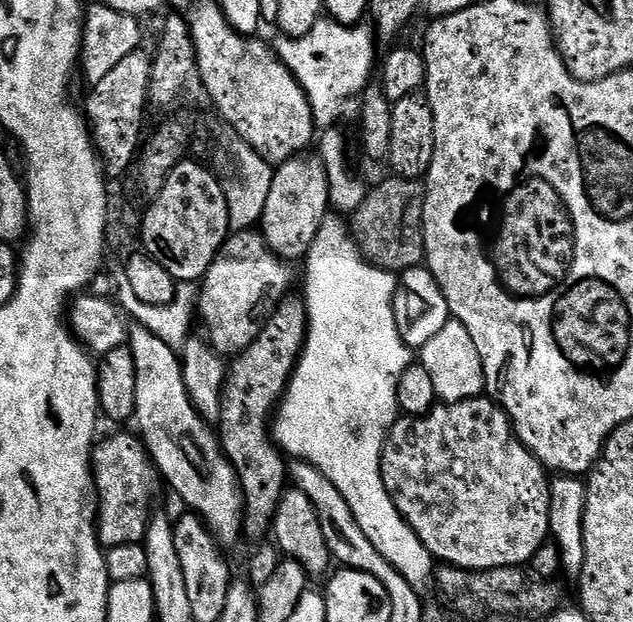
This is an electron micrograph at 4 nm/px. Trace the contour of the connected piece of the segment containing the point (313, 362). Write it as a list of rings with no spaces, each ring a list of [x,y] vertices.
[[[329,214],[324,217],[322,226],[318,230],[318,234],[314,238],[314,242],[310,246],[306,257],[306,265],[308,269],[304,272],[304,292],[302,291],[302,299],[308,308],[308,337],[304,340],[304,350],[300,354],[300,361],[296,363],[296,369],[292,371],[292,381],[288,384],[288,390],[284,393],[284,399],[278,405],[278,411],[274,416],[274,423],[271,425],[270,431],[277,444],[289,457],[304,460],[306,463],[313,464],[323,475],[326,476],[338,488],[342,496],[349,503],[350,509],[354,512],[358,525],[367,538],[374,544],[374,547],[397,568],[417,590],[423,589],[423,584],[433,579],[434,576],[434,557],[432,553],[426,550],[426,546],[418,538],[418,534],[414,534],[414,530],[404,520],[404,515],[394,506],[394,502],[390,498],[390,494],[386,490],[386,486],[382,482],[382,470],[380,463],[382,462],[382,450],[384,443],[388,437],[388,431],[395,426],[398,417],[401,415],[400,402],[398,400],[398,382],[402,378],[402,374],[408,369],[408,365],[413,363],[414,352],[405,344],[404,339],[400,337],[400,331],[396,325],[396,289],[398,280],[393,273],[385,269],[376,268],[360,250],[359,245],[352,234],[349,221],[347,219]]]

